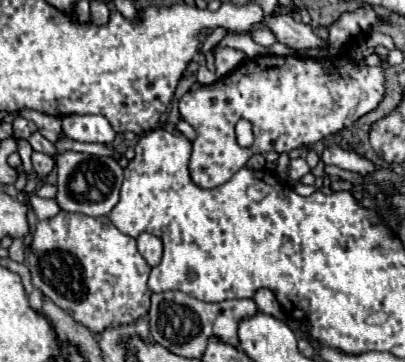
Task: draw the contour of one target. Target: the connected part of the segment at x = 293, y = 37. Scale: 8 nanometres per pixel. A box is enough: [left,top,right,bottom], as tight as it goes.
[264,16,326,50]

